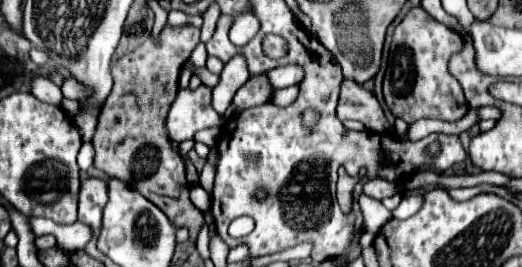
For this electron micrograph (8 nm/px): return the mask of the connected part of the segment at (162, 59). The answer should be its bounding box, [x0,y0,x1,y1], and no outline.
[94,24,204,240]

